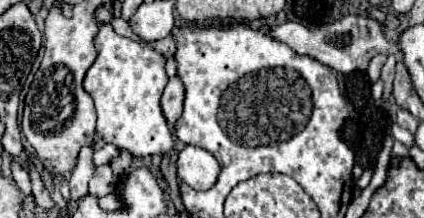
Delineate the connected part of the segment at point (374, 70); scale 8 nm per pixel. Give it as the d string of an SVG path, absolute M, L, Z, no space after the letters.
M378 54L378 56L372 58L372 62L370 62L370 66L368 66L368 76L370 76L372 82L380 78L380 70L382 70L384 62L386 62L386 56L384 56L384 54Z

